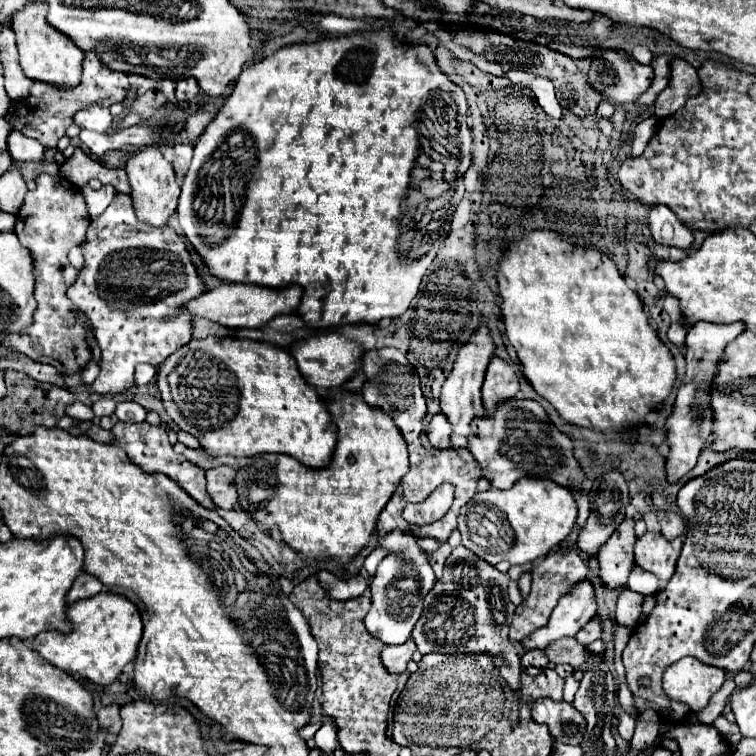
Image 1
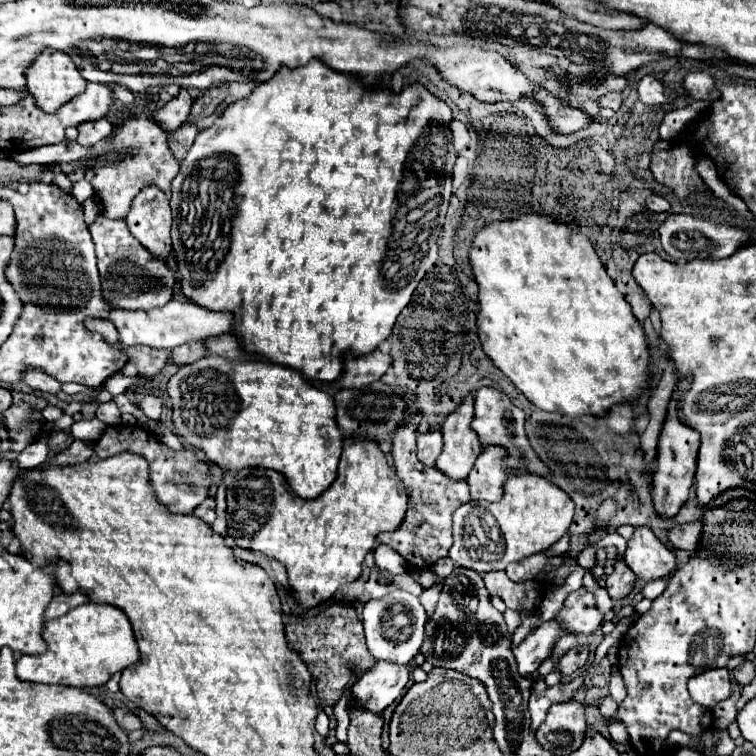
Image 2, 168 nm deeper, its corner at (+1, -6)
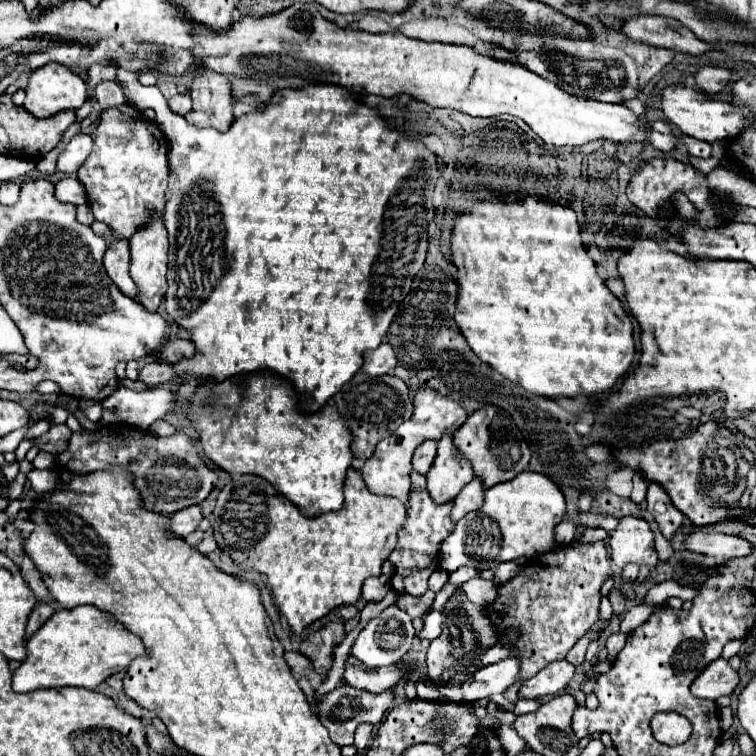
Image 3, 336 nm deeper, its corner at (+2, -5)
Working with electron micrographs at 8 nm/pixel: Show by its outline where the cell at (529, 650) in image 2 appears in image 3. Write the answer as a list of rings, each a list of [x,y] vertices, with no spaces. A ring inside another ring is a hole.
[[[507,657],[499,663],[487,665],[479,669],[477,673],[469,675],[469,679],[457,687],[437,687],[431,689],[425,683],[417,681],[417,691],[421,687],[427,689],[427,693],[417,693],[421,699],[449,699],[449,701],[477,701],[487,695],[501,697],[517,679],[517,671],[521,671],[521,663],[515,657]]]

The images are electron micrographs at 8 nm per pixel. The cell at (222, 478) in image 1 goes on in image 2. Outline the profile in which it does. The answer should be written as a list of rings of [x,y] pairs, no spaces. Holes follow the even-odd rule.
[[[206,498],[198,508],[194,508],[194,516],[204,520],[206,524],[212,524],[216,520],[216,512],[214,512],[214,498]]]

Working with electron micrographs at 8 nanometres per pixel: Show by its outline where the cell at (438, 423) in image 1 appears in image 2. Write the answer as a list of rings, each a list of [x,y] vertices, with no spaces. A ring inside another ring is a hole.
[[[438,430],[424,432],[418,436],[418,460],[426,466],[434,466],[438,454],[442,452],[442,434]]]

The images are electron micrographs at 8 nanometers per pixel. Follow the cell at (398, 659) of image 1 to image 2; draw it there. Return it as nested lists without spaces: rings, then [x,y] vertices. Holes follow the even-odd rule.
[[[376,662],[374,668],[362,674],[352,686],[354,704],[348,704],[348,710],[350,706],[358,706],[368,708],[374,714],[382,714],[384,708],[388,708],[396,698],[400,698],[410,678],[410,670],[414,668],[416,668],[414,662],[410,662],[408,666]]]

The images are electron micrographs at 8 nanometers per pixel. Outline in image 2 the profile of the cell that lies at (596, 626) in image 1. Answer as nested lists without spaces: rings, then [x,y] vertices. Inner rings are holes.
[[[572,648],[572,650],[568,650],[568,652],[558,660],[558,664],[554,666],[554,670],[558,670],[564,678],[568,678],[568,676],[576,674],[580,668],[584,668],[586,660],[588,660],[588,650],[580,652],[580,650]]]

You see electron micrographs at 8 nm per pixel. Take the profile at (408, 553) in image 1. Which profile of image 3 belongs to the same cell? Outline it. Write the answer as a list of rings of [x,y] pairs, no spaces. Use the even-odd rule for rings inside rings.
[[[389,605],[387,609],[383,609],[383,613],[379,613],[359,633],[359,637],[355,639],[355,643],[351,647],[351,655],[357,657],[359,661],[363,661],[369,667],[385,667],[385,665],[399,661],[411,649],[413,637],[415,637],[415,629],[413,629],[411,617],[403,609],[399,609],[397,605]]]

